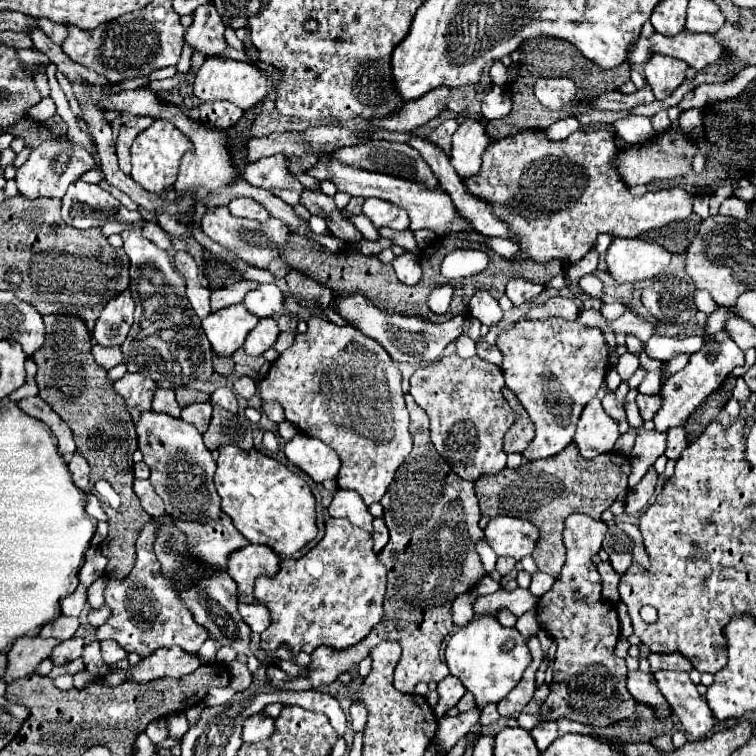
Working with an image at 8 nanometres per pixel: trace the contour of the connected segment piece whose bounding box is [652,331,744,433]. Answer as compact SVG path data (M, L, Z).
M718 331L712 335L706 335L706 343L702 345L700 351L696 351L688 365L678 371L676 375L670 377L670 381L666 381L662 385L662 407L660 411L654 415L654 429L660 433L666 433L672 427L680 427L686 425L686 421L690 419L690 415L712 395L716 393L724 381L732 375L734 367L744 365L744 351L738 349L738 345L734 343L734 339L730 337L728 331Z

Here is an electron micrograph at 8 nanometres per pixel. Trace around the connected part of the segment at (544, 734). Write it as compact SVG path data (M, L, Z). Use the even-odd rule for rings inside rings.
M552 725L552 727L548 727L548 729L544 729L544 727L536 727L534 731L530 731L532 733L532 737L534 737L534 741L536 741L536 745L538 745L538 749L540 751L546 751L548 749L548 745L556 739L556 727Z

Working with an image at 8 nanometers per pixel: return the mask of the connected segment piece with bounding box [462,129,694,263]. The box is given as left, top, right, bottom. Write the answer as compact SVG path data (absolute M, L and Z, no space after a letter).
M534 129L490 143L484 151L480 171L472 177L462 179L462 183L466 185L470 195L492 205L494 215L504 221L514 233L516 243L522 249L522 253L512 259L514 263L546 263L550 259L574 263L594 247L598 233L610 233L614 237L638 237L642 233L660 229L672 221L680 221L692 215L694 197L680 187L632 197L612 167L614 153L616 145L610 131L584 133L578 129L562 141L550 141L544 131Z

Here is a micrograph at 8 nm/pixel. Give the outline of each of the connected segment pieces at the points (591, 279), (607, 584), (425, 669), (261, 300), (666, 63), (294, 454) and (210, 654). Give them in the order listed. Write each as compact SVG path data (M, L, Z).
M586 275L586 277L582 279L582 289L584 289L588 295L596 297L596 299L600 299L600 295L602 295L602 283L600 283L600 279L594 277L594 275Z
M602 561L598 563L598 573L602 575L602 597L610 603L618 603L620 595L618 595L618 573L612 569L610 561Z
M410 393L404 395L406 405L410 411L410 433L414 437L414 449L410 457L400 465L394 481L390 483L390 489L382 497L384 507L384 523L390 531L390 541L386 547L378 553L378 559L388 569L388 585L386 585L386 599L384 599L384 617L382 621L372 629L370 637L362 641L362 645L354 645L354 649L346 649L346 653L330 653L330 649L316 649L312 653L312 665L308 667L308 677L290 677L280 667L270 665L266 671L268 685L274 689L284 691L306 691L316 689L322 685L334 683L342 673L346 673L352 665L358 665L364 657L370 655L370 649L382 641L396 641L402 647L402 657L394 671L394 687L400 693L414 693L416 683L438 683L448 675L446 663L440 661L440 645L448 633L452 633L452 603L460 593L466 593L472 589L480 577L484 577L484 569L480 563L480 557L476 553L476 541L484 539L484 531L478 527L480 521L480 509L478 509L478 497L474 493L474 485L462 477L458 477L450 465L438 455L434 445L430 445L430 433L428 433L428 417L426 411L412 399Z
M258 285L256 289L248 291L246 297L242 299L242 305L246 307L248 313L256 317L274 317L274 315L284 315L284 295L276 285Z
M654 53L644 65L644 77L656 99L666 99L684 81L686 69L684 61Z
M302 433L286 443L284 453L292 465L308 473L316 483L336 479L340 471L340 457L326 443Z
M212 637L200 647L200 651L198 651L198 659L200 659L200 663L202 665L212 665L214 661L216 661L216 651L220 649L220 645L218 645L218 641L214 641Z

